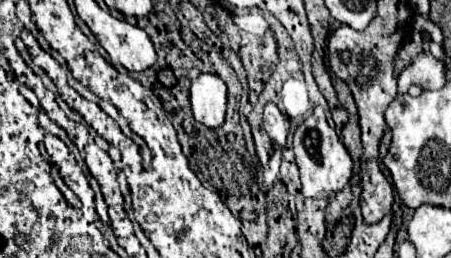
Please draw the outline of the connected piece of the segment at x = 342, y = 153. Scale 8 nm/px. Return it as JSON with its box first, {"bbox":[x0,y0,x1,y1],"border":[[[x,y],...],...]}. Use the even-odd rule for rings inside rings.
{"bbox":[293,108,353,198],"border":[[[315,108],[313,114],[303,124],[297,126],[293,148],[295,148],[297,166],[301,172],[303,196],[307,196],[307,198],[329,198],[331,194],[343,190],[347,186],[347,182],[351,180],[353,160],[351,160],[347,148],[337,138],[335,130],[327,124],[323,108]]]}

